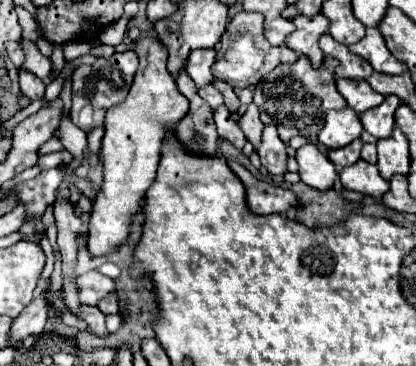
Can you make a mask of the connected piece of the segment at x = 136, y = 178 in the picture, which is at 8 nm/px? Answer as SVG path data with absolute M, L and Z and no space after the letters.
M142 38L132 44L140 58L138 72L124 104L110 108L106 114L106 132L102 138L100 160L104 166L104 182L98 190L88 220L86 248L92 256L116 252L130 234L130 224L136 212L144 206L144 196L156 180L162 142L166 132L188 112L188 100L176 88L174 78L166 70L166 48L156 38Z

